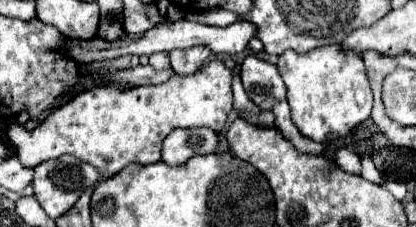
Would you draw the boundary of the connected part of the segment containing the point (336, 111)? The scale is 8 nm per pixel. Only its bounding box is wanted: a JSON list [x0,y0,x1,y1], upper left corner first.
[278,45,372,143]

